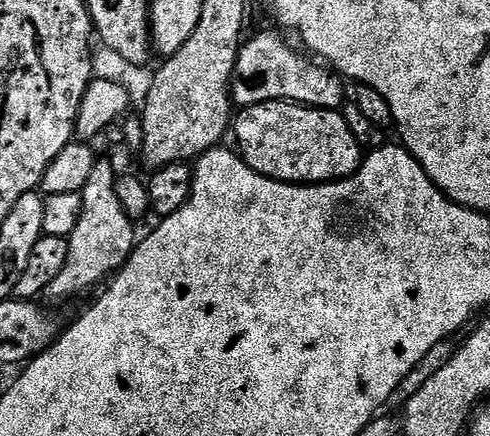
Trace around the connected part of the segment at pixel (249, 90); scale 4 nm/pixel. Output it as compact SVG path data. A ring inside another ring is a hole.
M267 32L249 40L240 47L231 79L231 99L240 109L270 100L285 100L288 104L303 104L307 108L342 109L345 84L330 67L316 62L298 47L295 49L282 44L277 37Z

